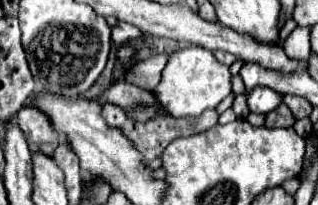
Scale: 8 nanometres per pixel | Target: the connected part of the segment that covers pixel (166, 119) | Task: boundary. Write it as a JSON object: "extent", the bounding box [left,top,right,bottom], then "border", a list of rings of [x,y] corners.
{"extent":[103,103,219,163],"border":[[[103,103],[103,117],[107,121],[107,125],[119,129],[133,145],[135,149],[143,155],[145,163],[151,163],[153,159],[157,159],[163,149],[173,141],[173,139],[179,139],[179,137],[189,137],[189,135],[195,135],[195,133],[201,133],[201,131],[207,131],[211,129],[217,121],[219,121],[219,113],[215,109],[207,109],[205,113],[201,113],[199,117],[183,117],[183,119],[177,119],[169,113],[163,113],[159,117],[155,117],[155,121],[147,121],[147,123],[135,123],[135,121],[127,121],[125,117],[125,111],[119,107],[119,105],[113,105],[113,103]]]}

